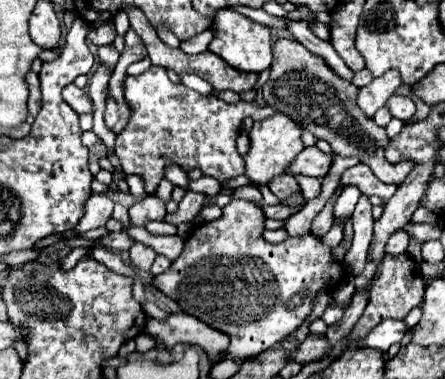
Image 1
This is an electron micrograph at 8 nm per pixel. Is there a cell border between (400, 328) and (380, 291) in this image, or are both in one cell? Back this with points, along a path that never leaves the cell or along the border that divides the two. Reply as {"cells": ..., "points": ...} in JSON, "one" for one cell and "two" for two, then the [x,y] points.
{"cells":"two","points":[[353,346],[353,342],[358,337],[367,336],[383,320],[404,321]]}

